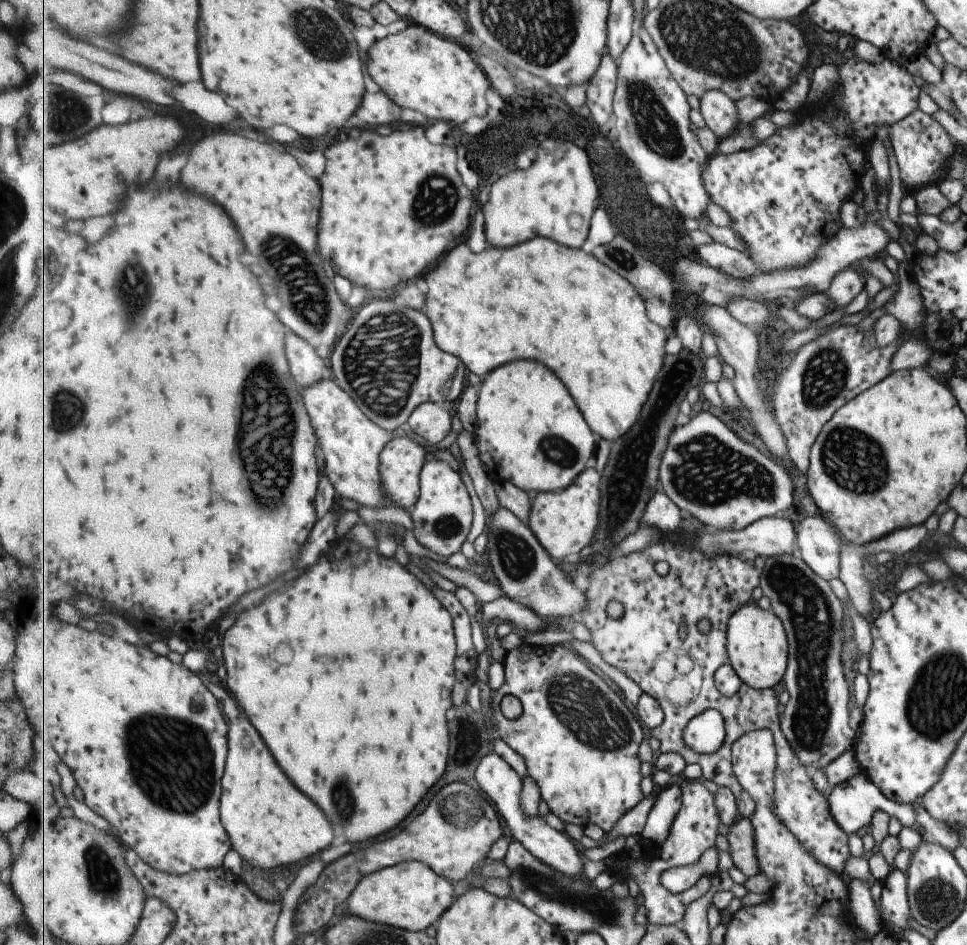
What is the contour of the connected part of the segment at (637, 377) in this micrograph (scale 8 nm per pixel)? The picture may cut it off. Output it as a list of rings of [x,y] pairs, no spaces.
[[[535,238],[535,240],[529,240],[529,242],[525,242],[521,246],[513,246],[513,248],[489,246],[487,250],[483,250],[479,254],[473,254],[471,246],[467,242],[463,242],[445,256],[443,266],[439,262],[439,266],[427,274],[427,284],[429,284],[427,314],[429,314],[429,318],[433,318],[433,330],[437,334],[437,344],[446,353],[459,357],[466,367],[469,366],[467,368],[469,372],[485,376],[491,370],[495,370],[507,362],[523,360],[523,358],[533,358],[533,360],[545,362],[549,368],[557,370],[557,374],[561,374],[561,380],[569,386],[569,390],[573,390],[573,398],[577,398],[577,404],[581,406],[581,410],[585,410],[585,418],[589,420],[593,431],[599,432],[607,440],[617,440],[619,436],[623,436],[625,432],[629,432],[633,428],[633,424],[637,422],[637,418],[641,414],[641,406],[647,402],[647,396],[653,390],[653,382],[657,380],[657,376],[663,368],[663,360],[667,354],[665,352],[667,332],[665,332],[665,328],[661,328],[649,320],[645,302],[639,296],[639,292],[633,288],[633,284],[629,280],[625,280],[623,276],[619,276],[617,272],[609,270],[609,266],[605,266],[601,260],[597,260],[595,256],[591,256],[583,250],[567,248],[549,238]]]

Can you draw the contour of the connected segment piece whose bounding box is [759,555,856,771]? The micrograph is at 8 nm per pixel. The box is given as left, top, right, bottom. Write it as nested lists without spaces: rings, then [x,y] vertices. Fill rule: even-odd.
[[[779,555],[776,557],[762,556],[764,567],[761,570],[760,588],[763,595],[768,597],[772,610],[779,615],[786,626],[790,644],[788,656],[788,670],[784,676],[785,689],[790,694],[790,699],[785,705],[782,716],[783,732],[791,743],[794,753],[801,764],[809,771],[816,768],[826,768],[833,761],[833,754],[843,754],[845,750],[853,748],[853,730],[847,724],[849,714],[849,688],[843,678],[841,670],[841,646],[843,646],[843,606],[837,596],[831,592],[829,584],[807,565],[800,556]]]

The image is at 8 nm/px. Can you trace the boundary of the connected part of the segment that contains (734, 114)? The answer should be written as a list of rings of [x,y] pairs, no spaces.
[[[711,89],[699,101],[706,126],[720,139],[736,132],[741,120],[736,102],[730,96],[722,90]]]

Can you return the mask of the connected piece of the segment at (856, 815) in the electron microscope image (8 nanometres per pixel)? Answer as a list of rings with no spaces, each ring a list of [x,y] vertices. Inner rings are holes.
[[[861,770],[843,784],[835,787],[830,786],[825,797],[833,820],[839,825],[839,828],[847,834],[855,833],[859,828],[867,827],[875,811],[886,812],[889,816],[896,816],[902,826],[914,828],[918,832],[917,827],[919,825],[915,823],[914,808],[912,808],[909,803],[898,805],[897,803],[887,800],[876,787],[876,784],[873,784]]]

